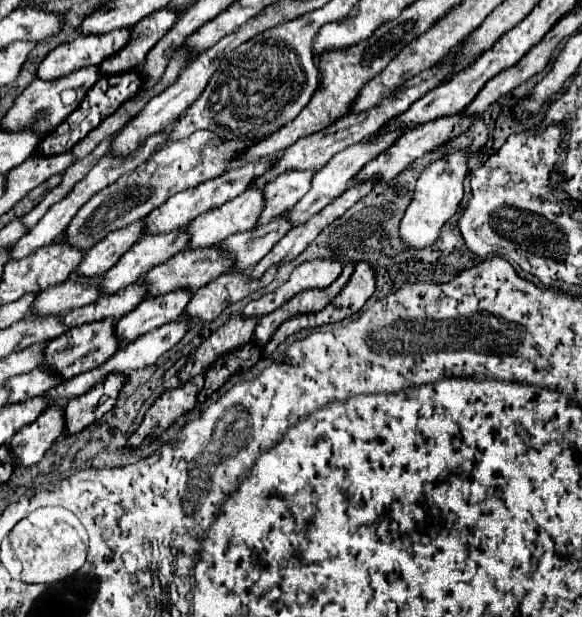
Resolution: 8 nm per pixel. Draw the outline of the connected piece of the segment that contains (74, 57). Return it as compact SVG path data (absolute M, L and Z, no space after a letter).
M113 30L101 36L79 36L73 42L61 44L45 56L37 68L39 80L57 80L73 74L79 68L97 66L109 54L115 54L129 40L129 30Z

